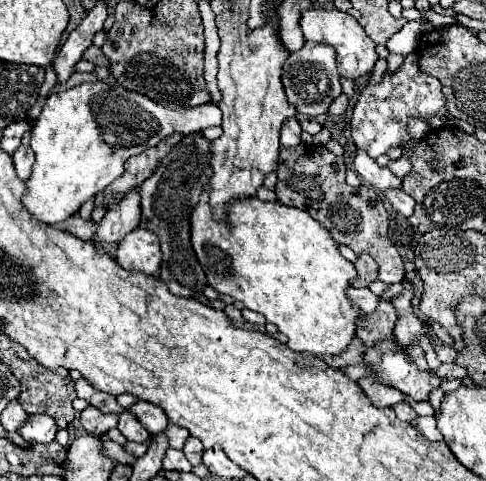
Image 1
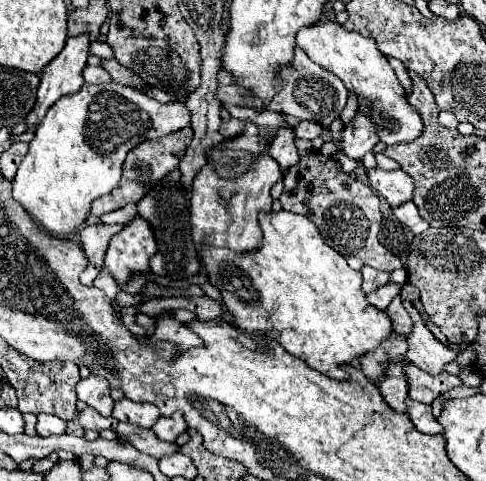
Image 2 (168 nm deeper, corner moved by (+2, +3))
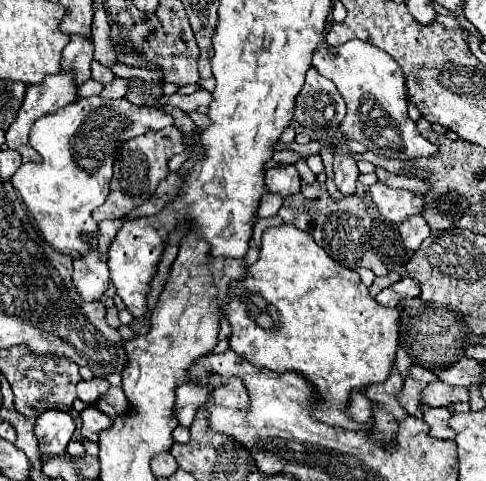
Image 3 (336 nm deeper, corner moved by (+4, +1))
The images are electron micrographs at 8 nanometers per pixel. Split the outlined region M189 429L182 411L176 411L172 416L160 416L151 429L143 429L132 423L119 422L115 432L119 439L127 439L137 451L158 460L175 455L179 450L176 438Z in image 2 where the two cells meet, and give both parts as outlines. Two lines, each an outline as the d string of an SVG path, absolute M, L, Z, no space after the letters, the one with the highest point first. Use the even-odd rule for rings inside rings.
M176 411L172 416L160 416L156 420L156 424L152 427L152 431L156 436L169 443L176 442L176 438L189 429L182 411Z
M119 422L115 432L119 439L127 439L127 444L132 445L137 451L142 452L150 457L156 457L158 460L175 455L179 450L176 442L169 443L156 436L151 429L143 429L132 423Z

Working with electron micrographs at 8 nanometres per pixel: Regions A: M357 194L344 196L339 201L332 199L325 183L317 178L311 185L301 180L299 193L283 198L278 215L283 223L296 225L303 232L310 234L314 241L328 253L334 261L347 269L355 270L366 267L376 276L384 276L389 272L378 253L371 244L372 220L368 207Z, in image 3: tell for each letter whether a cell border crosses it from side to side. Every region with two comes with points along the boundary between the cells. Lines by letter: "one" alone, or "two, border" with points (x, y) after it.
A: one

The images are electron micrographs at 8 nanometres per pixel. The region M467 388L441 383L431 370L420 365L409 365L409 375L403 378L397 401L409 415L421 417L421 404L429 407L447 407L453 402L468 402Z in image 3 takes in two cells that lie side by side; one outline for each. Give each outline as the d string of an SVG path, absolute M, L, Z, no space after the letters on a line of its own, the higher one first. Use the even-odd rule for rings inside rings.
M409 365L409 375L403 378L401 392L397 393L397 401L409 415L421 417L420 397L422 390L430 382L438 380L431 370L424 369L420 365Z
M436 380L426 385L422 390L420 404L429 407L447 407L453 402L468 402L469 391L467 388L450 386Z

